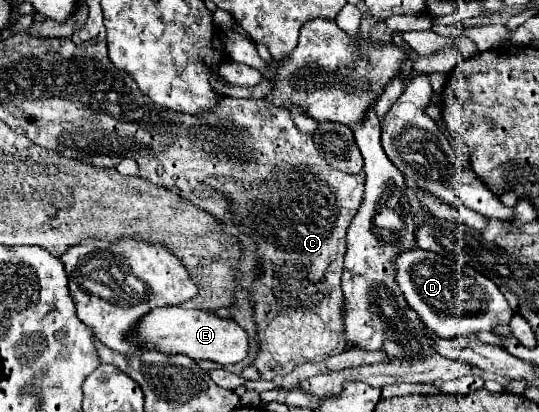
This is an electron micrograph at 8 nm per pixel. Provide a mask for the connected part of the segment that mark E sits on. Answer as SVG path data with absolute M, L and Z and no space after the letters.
M180 306L152 310L140 320L134 336L138 342L144 342L148 348L156 348L158 352L186 354L194 360L214 360L222 366L238 364L250 352L248 332L232 318L220 318L208 310L186 310Z

